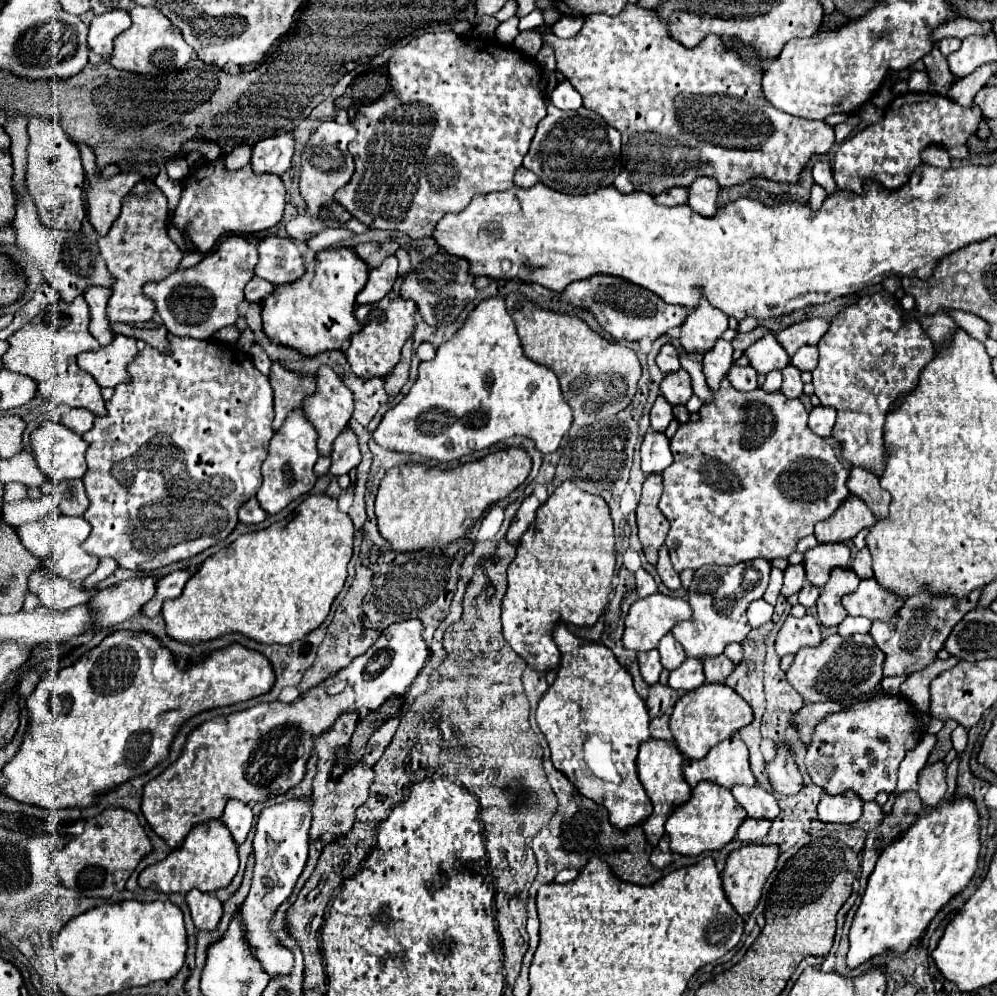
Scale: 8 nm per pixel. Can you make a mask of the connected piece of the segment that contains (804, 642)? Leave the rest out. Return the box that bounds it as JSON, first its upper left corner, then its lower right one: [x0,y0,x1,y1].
[775,614,823,656]

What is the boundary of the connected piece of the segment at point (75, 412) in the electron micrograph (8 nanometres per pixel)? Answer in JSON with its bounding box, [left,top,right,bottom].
[61,408,93,434]

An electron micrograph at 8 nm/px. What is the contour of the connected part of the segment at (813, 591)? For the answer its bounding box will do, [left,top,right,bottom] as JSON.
[799,584,821,608]

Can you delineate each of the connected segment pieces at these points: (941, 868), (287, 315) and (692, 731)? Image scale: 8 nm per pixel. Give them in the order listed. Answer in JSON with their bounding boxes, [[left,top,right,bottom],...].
[[849,796,981,968],[263,248,367,354],[671,684,753,760]]

